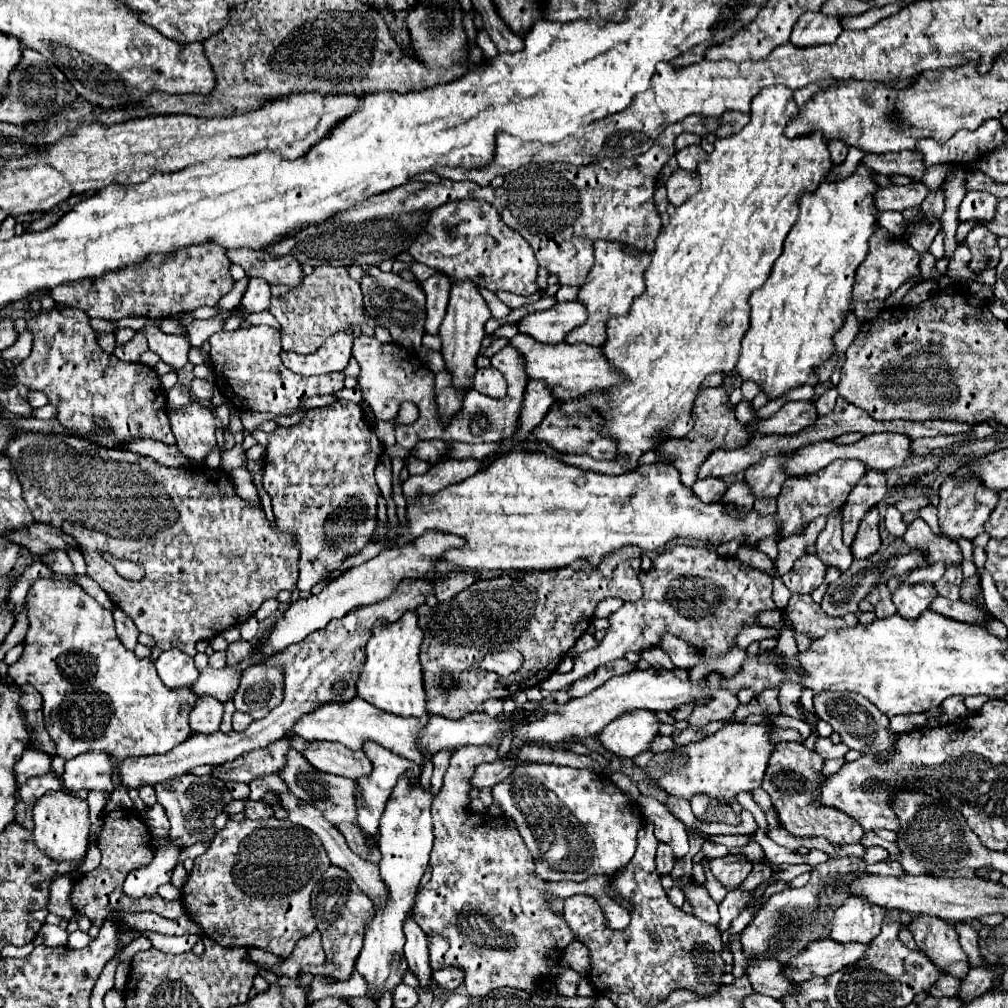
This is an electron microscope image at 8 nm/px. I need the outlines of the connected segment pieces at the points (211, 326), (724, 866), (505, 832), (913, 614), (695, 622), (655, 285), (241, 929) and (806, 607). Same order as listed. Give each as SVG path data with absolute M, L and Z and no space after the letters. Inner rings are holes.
M234 308L234 310L230 310L230 312L220 312L220 314L212 316L212 318L208 318L208 320L194 320L194 322L182 326L182 328L184 328L184 338L186 338L192 346L200 348L200 344L202 344L204 340L208 340L214 332L220 332L220 330L222 330L224 320L228 320L228 318L232 318L232 316L238 316L238 314L240 314L240 316L246 316L246 312L244 312L242 308Z
M728 854L710 860L710 870L726 886L726 890L736 890L752 872L752 862L746 860L742 854L740 856Z
M494 744L494 748L458 748L458 752L452 754L450 766L444 774L442 790L436 794L432 808L432 878L424 886L420 886L414 904L414 918L428 936L430 968L442 970L446 966L460 966L466 972L464 986L470 996L486 996L502 986L512 986L530 992L530 988L536 988L540 982L548 978L548 968L558 960L560 952L574 940L574 936L570 936L570 928L566 928L566 922L552 914L548 896L566 899L576 894L586 894L596 898L604 912L606 924L612 930L622 930L630 923L630 912L607 895L605 888L609 879L606 876L594 875L583 882L538 880L534 876L534 860L514 822L506 816L480 816L468 810L471 802L469 791L472 789L470 778L474 776L478 764L498 760L496 750L498 746Z
M922 582L922 584L900 584L898 590L892 594L892 602L898 608L898 614L902 618L914 620L924 610L928 610L928 606L932 604L932 600L936 596L938 596L938 592L934 590L934 586L930 582Z
M674 546L654 558L652 568L642 572L640 580L644 596L638 602L626 602L620 610L610 614L610 626L604 640L596 648L582 652L574 660L572 672L554 672L540 682L540 690L548 694L568 690L578 678L588 676L598 666L624 658L626 652L642 652L656 646L664 634L674 634L688 644L694 644L694 648L708 658L724 656L746 626L762 626L758 622L760 612L778 610L772 600L772 578L768 574L754 570L736 558L720 558L704 546Z
M778 84L778 86L770 86L766 90L762 90L758 96L754 96L752 100L752 112L750 112L750 122L740 130L734 132L726 138L720 138L714 142L714 150L708 154L706 160L702 160L702 164L698 166L698 174L700 174L700 192L698 196L692 196L690 200L686 200L686 204L678 206L676 214L670 218L670 224L666 228L662 228L658 240L656 240L656 248L652 254L652 262L644 274L646 278L646 290L642 296L634 298L632 308L628 312L628 316L616 316L614 320L610 320L608 324L608 340L604 344L606 348L606 356L610 356L610 360L614 360L616 368L622 368L622 372L626 372L628 382L622 384L622 388L612 388L610 392L588 392L585 398L592 404L592 407L606 418L604 424L604 434L610 434L616 438L618 442L618 454L628 454L632 464L638 460L638 456L642 456L646 450L656 450L664 438L656 438L656 432L660 432L662 428L666 428L666 424L670 424L670 438L674 436L686 436L686 432L690 432L690 408L694 404L694 396L702 384L702 380L712 374L712 372L732 372L740 354L740 342L748 330L748 314L750 314L750 306L748 306L748 296L752 294L752 290L760 288L760 284L768 278L772 264L776 262L776 258L782 252L782 242L786 238L786 234L790 232L792 224L798 220L798 196L806 190L814 190L816 184L820 184L826 174L832 170L832 162L830 162L830 152L826 146L826 138L824 132L814 132L814 134L804 134L804 136L796 136L796 138L788 138L784 134L784 128L794 120L794 116L798 116L798 106L794 102L794 90Z
M230 820L212 840L210 848L194 860L194 870L182 886L180 902L184 904L188 918L224 948L262 948L276 956L290 956L296 942L316 930L316 920L310 910L310 894L318 876L322 876L328 866L330 860L318 836L306 828L290 824L290 820Z
M808 594L791 595L786 614L796 632L808 634L810 638L822 638L826 632L836 632L840 628L852 628L858 624L856 614L848 614L846 618L832 618L822 612L820 604L816 604Z

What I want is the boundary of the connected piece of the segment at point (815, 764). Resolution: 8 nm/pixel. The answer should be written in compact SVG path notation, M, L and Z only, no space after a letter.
M780 742L774 750L774 756L770 756L770 764L766 768L762 788L770 794L772 804L778 812L780 824L796 838L826 838L832 844L858 844L864 836L862 826L840 812L838 808L830 806L818 806L814 800L820 794L822 784L826 782L826 776L822 774L824 758L816 750L808 750L804 744L798 742Z

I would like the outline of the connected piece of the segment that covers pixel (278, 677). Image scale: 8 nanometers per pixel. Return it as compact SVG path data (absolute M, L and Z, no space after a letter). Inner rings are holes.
M264 664L246 668L232 698L236 710L246 712L252 718L264 718L282 702L282 684L284 676L278 668L268 668Z

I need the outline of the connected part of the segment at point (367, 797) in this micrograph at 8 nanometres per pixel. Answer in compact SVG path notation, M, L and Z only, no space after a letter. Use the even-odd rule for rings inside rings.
M364 744L364 752L366 752L366 756L370 756L370 762L374 764L374 772L370 776L362 778L362 780L356 780L358 786L360 786L360 794L358 794L358 826L362 828L362 832L372 842L376 832L378 832L378 820L380 820L380 816L384 812L384 804L386 804L398 776L402 772L414 772L414 776L420 776L420 768L418 768L418 764L408 762L402 756L396 756L390 750L378 746L378 744Z

